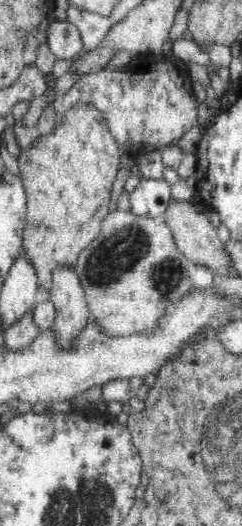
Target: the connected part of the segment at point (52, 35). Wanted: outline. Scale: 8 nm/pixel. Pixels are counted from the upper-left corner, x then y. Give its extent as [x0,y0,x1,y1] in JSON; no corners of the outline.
[48,20,84,61]

